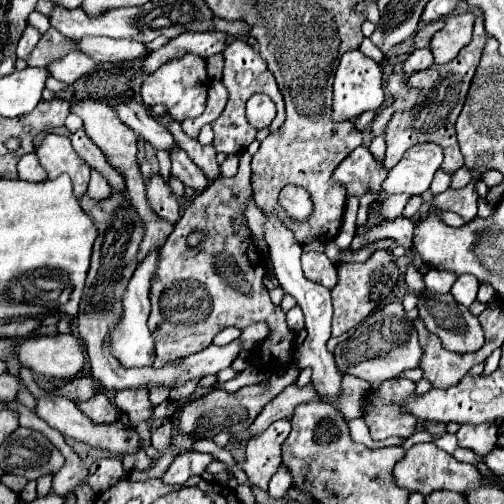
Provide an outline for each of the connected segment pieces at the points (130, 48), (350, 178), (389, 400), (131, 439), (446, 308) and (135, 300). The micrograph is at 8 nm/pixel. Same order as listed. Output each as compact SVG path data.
M85 38L73 40L75 48L97 62L123 62L123 60L139 60L145 58L149 52L145 44L131 42L131 40L113 40L113 38Z
M365 146L355 148L335 170L335 180L347 186L347 196L361 198L367 188L373 188L377 196L381 196L381 184L387 176L387 168L377 164L371 152Z
M387 380L369 396L365 424L369 426L371 438L385 440L389 436L411 436L417 426L417 418L399 412L397 402L415 394L415 382L411 380Z
M53 394L41 396L35 404L35 414L41 420L45 420L51 428L59 430L63 436L71 436L71 438L85 442L89 446L101 446L101 448L117 452L117 454L133 454L141 448L141 440L139 440L137 430L127 430L119 420L111 422L111 424L95 424L69 398L63 398L63 396L53 396Z
M423 290L419 294L419 302L417 302L417 308L419 308L419 318L423 320L423 324L441 338L443 346L451 352L475 352L483 346L485 338L483 338L483 328L477 320L477 316L473 316L463 304L459 304L453 296L449 294L439 294L439 292L433 292L433 290Z
M151 252L135 270L133 278L127 284L127 290L123 294L123 316L117 320L115 330L111 334L111 354L123 364L123 368L141 368L151 366L155 360L153 352L153 336L147 328L149 318L149 284L153 278L153 272L157 268L157 252Z

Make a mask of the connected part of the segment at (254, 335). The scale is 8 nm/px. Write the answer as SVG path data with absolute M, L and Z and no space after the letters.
M255 322L251 326L247 326L241 334L241 340L243 340L243 350L251 350L255 348L257 344L261 344L265 340L265 336L269 334L269 326L267 322Z

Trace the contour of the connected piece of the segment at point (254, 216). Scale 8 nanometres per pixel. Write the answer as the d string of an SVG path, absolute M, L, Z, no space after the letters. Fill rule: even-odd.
M251 196L249 199L245 216L248 221L249 228L251 232L253 232L253 236L257 238L257 240L263 240L263 230L261 230L261 224L263 224L263 220L265 220L265 216L263 213L257 208L256 203L254 201L254 197Z

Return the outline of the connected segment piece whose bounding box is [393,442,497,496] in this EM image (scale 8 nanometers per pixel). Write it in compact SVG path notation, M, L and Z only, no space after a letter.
M415 444L407 450L405 460L401 460L395 470L395 482L403 488L407 488L409 492L421 492L423 496L429 496L435 490L451 490L451 492L465 492L469 488L477 488L481 484L497 484L491 480L485 480L479 470L473 464L463 464L457 462L451 454L443 452L441 448L437 448L435 444Z

